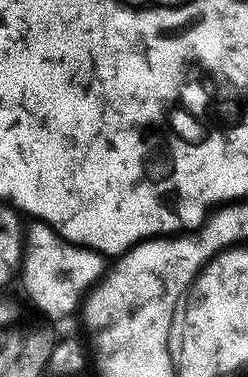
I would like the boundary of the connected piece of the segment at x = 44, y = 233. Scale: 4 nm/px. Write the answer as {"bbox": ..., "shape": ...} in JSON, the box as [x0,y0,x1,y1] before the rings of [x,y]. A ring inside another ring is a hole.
{"bbox":[22,220,105,317],"shape":[[[32,220],[22,234],[23,289],[47,317],[67,317],[80,308],[85,294],[105,272],[105,258],[95,249],[67,241],[44,221]]]}

